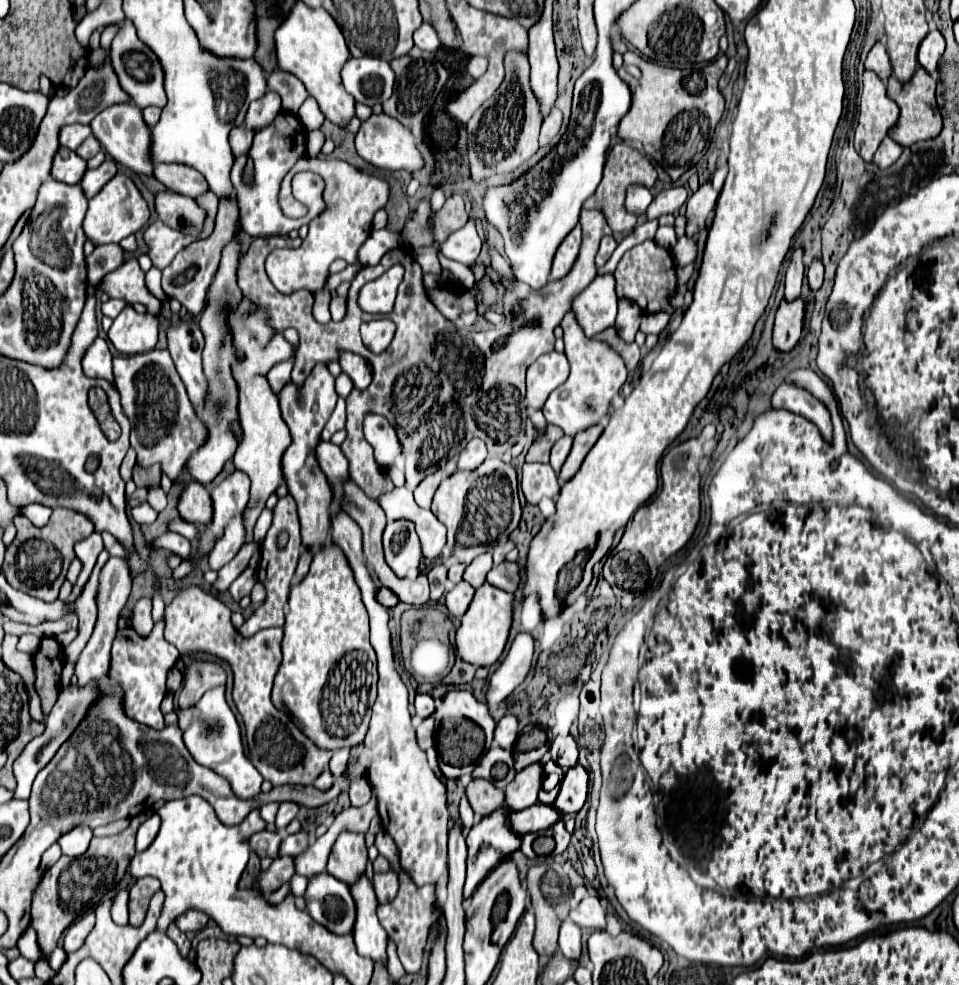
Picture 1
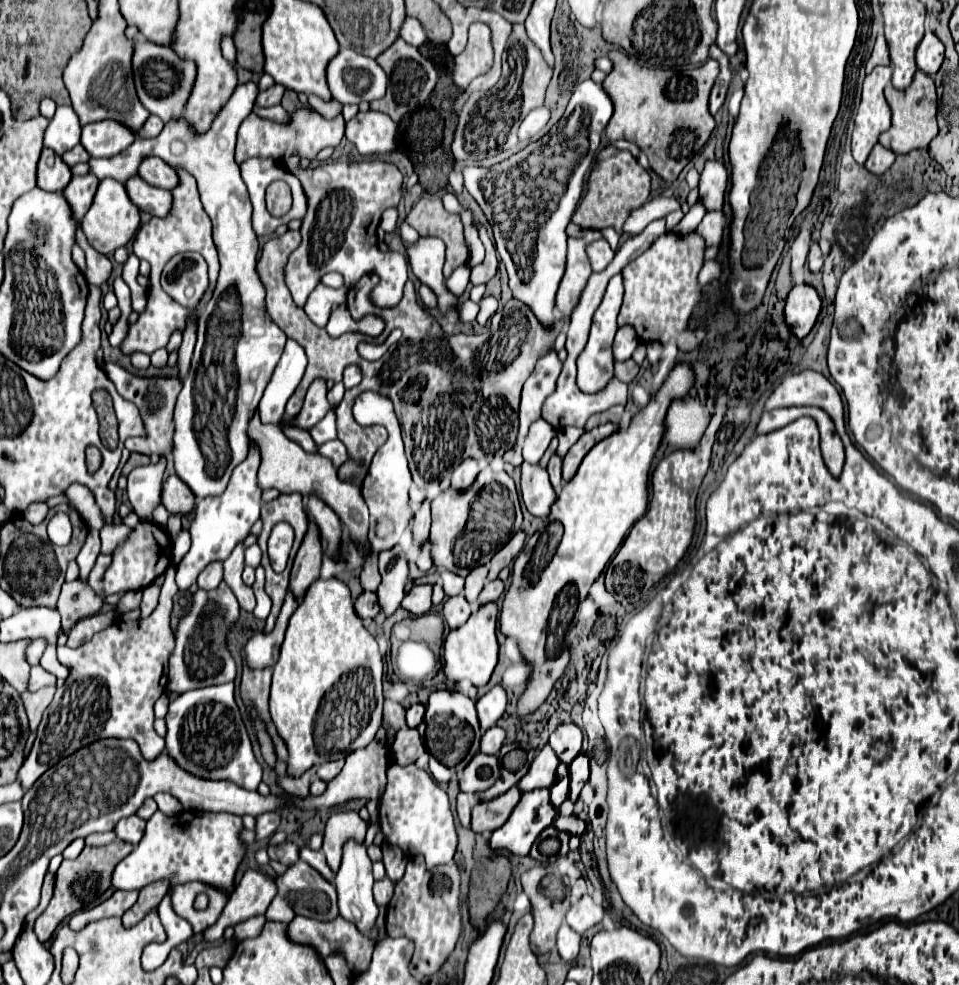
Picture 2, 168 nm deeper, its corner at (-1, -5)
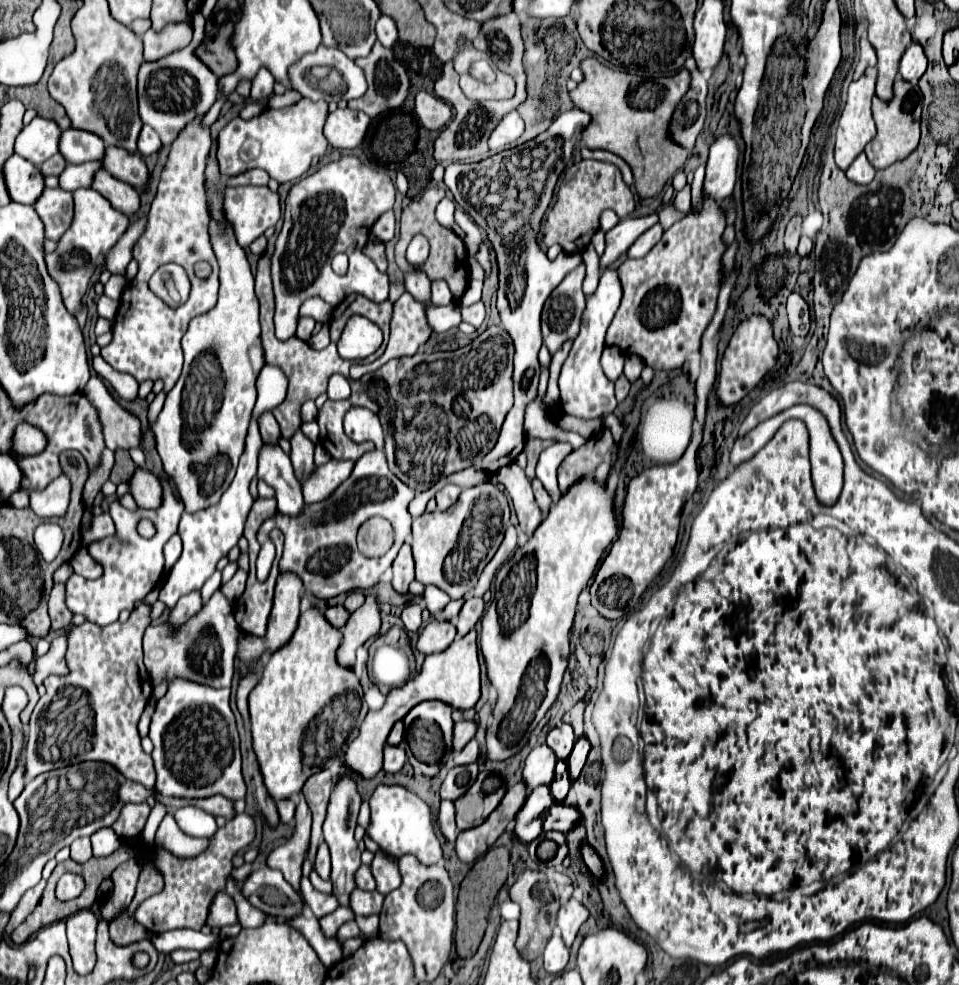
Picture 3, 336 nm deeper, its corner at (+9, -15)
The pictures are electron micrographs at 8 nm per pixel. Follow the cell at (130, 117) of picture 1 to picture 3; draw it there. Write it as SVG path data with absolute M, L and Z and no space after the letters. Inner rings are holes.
M69 128L61 134L59 150L71 164L81 164L89 160L103 160L105 156L105 144L99 136L85 130Z

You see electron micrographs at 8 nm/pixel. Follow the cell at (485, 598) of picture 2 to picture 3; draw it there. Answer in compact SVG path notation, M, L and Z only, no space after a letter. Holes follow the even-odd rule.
M467 598L461 612L459 612L459 620L457 620L457 636L465 636L469 630L475 628L475 624L479 622L479 618L483 616L485 610L485 600L483 598Z

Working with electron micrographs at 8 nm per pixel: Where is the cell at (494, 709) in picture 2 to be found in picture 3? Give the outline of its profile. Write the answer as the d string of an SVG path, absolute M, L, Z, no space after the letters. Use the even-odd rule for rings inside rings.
M461 720L461 722L457 722L455 724L455 732L453 732L453 750L455 752L463 750L463 746L471 738L475 738L477 728L479 728L479 722L475 722L475 720Z

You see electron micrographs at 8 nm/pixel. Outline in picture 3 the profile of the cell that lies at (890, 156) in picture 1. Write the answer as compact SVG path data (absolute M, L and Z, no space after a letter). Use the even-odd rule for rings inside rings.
M861 154L859 158L855 158L855 162L847 168L847 178L853 180L855 184L869 184L873 178L875 178L875 168L869 164L867 156Z

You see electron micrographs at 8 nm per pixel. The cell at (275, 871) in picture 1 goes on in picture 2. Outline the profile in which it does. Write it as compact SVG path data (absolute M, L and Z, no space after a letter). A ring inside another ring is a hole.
M247 870L239 882L239 888L235 886L219 920L213 924L213 928L205 930L205 942L215 942L223 938L223 930L227 926L235 926L237 922L243 922L251 916L265 914L273 898L273 876L265 876L259 870Z

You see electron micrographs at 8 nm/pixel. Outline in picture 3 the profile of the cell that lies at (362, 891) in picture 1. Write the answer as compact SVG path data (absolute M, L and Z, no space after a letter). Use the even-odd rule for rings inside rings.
M347 772L343 776L337 778L335 788L331 792L331 800L329 800L329 808L327 808L327 818L323 824L323 836L325 842L331 850L331 882L333 882L333 894L339 900L339 906L349 908L349 900L351 900L351 892L357 888L355 884L355 872L361 866L361 852L357 848L357 842L353 838L355 832L355 822L357 822L357 814L359 814L359 806L361 806L361 798L355 790L355 780L357 776Z

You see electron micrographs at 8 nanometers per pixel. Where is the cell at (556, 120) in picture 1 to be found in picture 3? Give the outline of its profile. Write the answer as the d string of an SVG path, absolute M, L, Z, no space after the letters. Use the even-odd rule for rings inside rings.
M511 112L507 114L497 128L493 130L491 138L489 138L489 148L491 152L503 152L509 150L517 144L517 140L521 138L521 134L525 132L525 122L519 116L519 112Z

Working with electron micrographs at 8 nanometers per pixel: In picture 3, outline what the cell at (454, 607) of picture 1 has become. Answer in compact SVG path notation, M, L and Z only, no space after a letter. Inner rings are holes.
M433 618L423 634L419 636L419 642L417 642L417 650L419 652L425 652L425 654L433 654L433 652L441 652L445 650L457 636L457 628L451 620L437 620Z

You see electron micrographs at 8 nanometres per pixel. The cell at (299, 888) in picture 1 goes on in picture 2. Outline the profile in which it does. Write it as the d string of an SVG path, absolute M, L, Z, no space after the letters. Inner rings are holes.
M276 896L269 905L265 916L267 920L288 924L293 920L296 914L293 912L291 906L287 904L287 900Z

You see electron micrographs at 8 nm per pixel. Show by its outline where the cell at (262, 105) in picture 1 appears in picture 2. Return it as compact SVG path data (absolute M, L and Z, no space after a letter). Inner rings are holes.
M273 84L271 88L259 92L259 96L257 96L257 104L259 104L259 106L275 106L275 104L281 102L283 92L285 92L285 86L281 86L281 84Z

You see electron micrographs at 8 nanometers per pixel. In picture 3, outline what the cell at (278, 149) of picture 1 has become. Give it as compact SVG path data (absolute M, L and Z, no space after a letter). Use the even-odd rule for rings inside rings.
M233 186L225 190L227 218L233 222L237 242L247 248L281 218L279 194L267 186Z

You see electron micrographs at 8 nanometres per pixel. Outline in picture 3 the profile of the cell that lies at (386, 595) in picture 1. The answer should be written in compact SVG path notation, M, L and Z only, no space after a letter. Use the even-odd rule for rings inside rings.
M333 606L333 608L329 608L327 612L325 612L325 618L329 618L329 622L331 624L335 624L335 628L341 628L347 620L349 620L349 612L347 612L347 608L345 606Z

